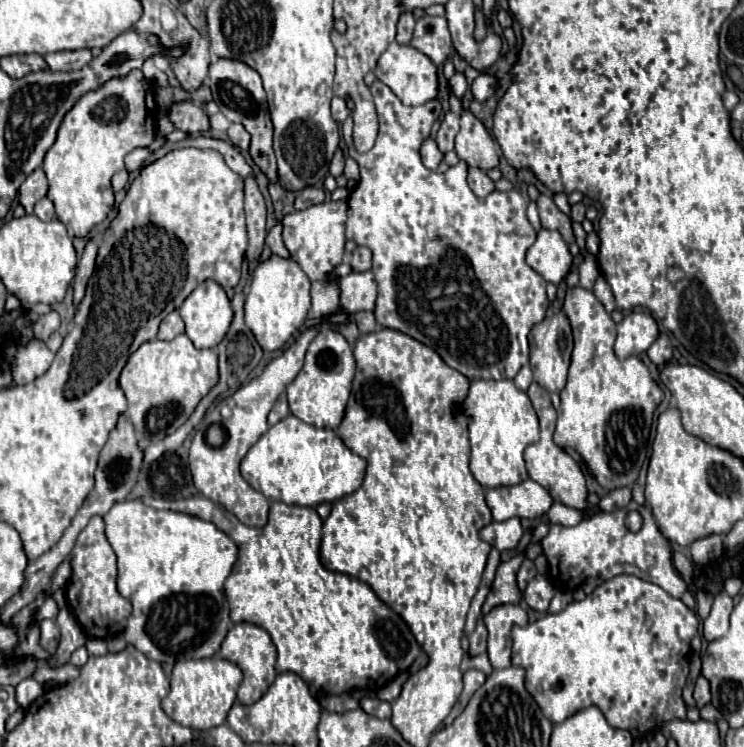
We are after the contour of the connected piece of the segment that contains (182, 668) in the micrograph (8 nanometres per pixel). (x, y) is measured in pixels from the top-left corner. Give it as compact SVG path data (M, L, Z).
M218 657L184 659L174 665L170 677L170 693L162 699L162 709L176 723L190 729L206 731L226 721L228 711L236 703L236 693L240 683L242 683L242 671L226 659Z

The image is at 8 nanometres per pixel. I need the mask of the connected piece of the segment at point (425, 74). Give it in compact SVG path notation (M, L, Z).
M390 43L386 51L380 55L378 65L374 69L374 75L392 89L392 93L406 105L422 105L430 99L436 97L438 93L438 75L434 63L422 55L418 49L410 45L400 45L400 43Z

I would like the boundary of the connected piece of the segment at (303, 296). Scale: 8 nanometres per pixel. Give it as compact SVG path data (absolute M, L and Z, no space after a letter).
M272 253L266 261L262 261L256 267L252 275L250 293L246 295L244 311L246 311L246 325L254 333L258 345L268 351L282 349L286 341L302 327L310 311L308 275L300 269L300 265L294 259L284 259Z

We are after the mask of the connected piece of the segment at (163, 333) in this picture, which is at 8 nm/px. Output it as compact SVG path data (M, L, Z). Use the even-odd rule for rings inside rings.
M172 311L170 315L166 315L166 319L160 323L160 331L158 331L158 339L174 339L176 335L184 333L184 321L180 317L178 311Z

